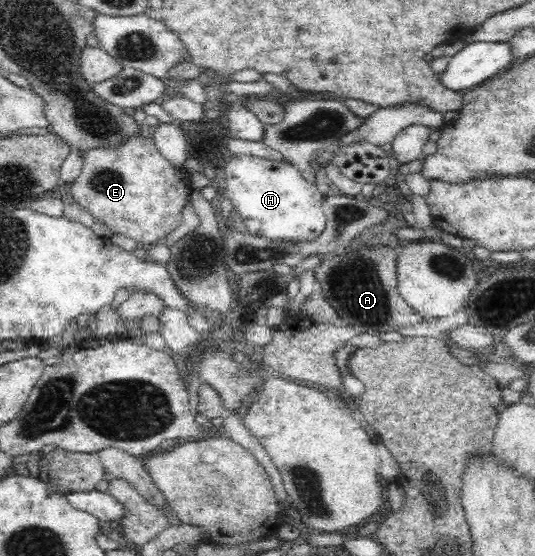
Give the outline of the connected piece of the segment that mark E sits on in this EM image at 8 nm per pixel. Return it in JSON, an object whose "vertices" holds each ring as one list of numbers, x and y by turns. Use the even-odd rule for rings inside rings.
{"vertices":[[152,134,136,135,116,149,92,149,84,156,80,176,71,185,71,194,76,203,86,208,96,221,110,228,112,234,132,238,140,246,148,247,163,241,182,223,182,210,189,203,188,172,176,172,156,149]]}

